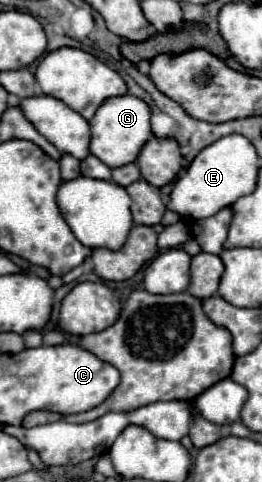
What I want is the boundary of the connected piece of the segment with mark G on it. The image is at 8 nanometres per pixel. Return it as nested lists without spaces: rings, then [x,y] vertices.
[[[131,94],[125,96],[113,96],[107,98],[95,112],[95,116],[89,120],[91,126],[91,144],[89,150],[93,156],[97,156],[101,162],[105,162],[109,168],[119,168],[137,158],[141,152],[141,146],[153,136],[151,132],[151,110],[149,106]]]

